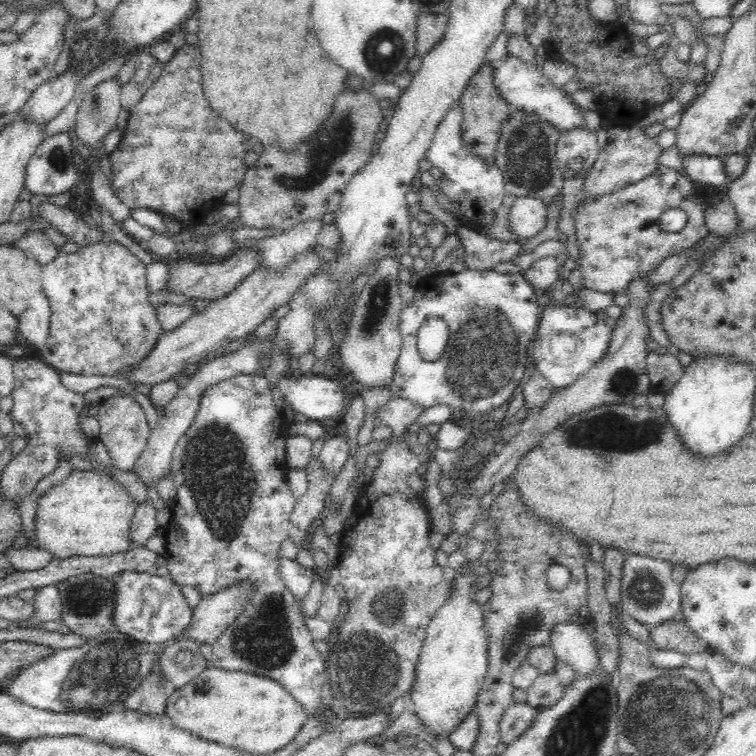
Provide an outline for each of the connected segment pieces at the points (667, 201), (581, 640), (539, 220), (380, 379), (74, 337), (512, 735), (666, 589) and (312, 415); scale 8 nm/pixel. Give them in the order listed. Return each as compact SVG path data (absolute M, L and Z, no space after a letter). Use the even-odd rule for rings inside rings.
M658 165L656 170L638 182L628 184L620 190L602 194L594 200L582 202L573 212L575 233L579 246L579 260L576 278L581 284L595 292L618 294L635 278L646 276L648 271L656 270L657 266L667 256L678 254L684 249L692 247L709 230L704 217L704 200L694 191L692 179L680 171ZM670 208L680 208L686 212L688 220L682 230L666 232L660 228L658 220L662 212Z
M572 621L556 623L550 631L549 645L557 658L570 665L578 675L600 669L593 636L581 624Z
M517 196L509 213L512 233L516 233L518 242L522 243L539 234L547 223L547 206L536 197Z
M384 257L376 264L376 272L370 275L370 280L366 282L366 286L362 288L362 292L356 296L356 304L352 306L353 314L348 324L345 337L336 353L340 356L340 360L344 367L349 370L353 378L358 382L359 386L368 387L388 387L392 382L396 364L402 350L402 337L399 332L400 312L404 306L404 302L400 297L398 289L399 285L399 270L402 268L397 257Z
M115 240L79 247L74 253L60 251L52 262L42 266L42 292L50 303L51 316L47 342L39 352L40 360L62 373L86 376L123 376L137 367L166 333L156 317L158 308L148 300L151 293L146 282L146 267L128 248Z
M513 702L506 708L500 720L500 740L507 746L516 740L533 723L540 708L526 703Z
M630 554L624 562L621 576L620 600L626 614L648 627L672 619L681 609L682 602L681 585L672 578L672 570L672 566L664 560Z
M324 375L282 377L276 383L299 419L323 421L337 418L354 397L343 394L343 384Z

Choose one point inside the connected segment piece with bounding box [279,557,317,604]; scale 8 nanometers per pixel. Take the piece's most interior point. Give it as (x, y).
(298, 580)

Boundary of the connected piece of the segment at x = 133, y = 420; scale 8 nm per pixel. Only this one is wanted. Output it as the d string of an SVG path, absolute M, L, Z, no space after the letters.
M119 395L103 400L98 408L97 419L101 426L97 440L106 447L110 463L120 470L132 471L150 436L146 415L138 412L138 407L139 403L132 396Z

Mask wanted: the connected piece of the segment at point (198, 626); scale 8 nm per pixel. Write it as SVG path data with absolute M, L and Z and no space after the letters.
M250 583L225 586L214 595L203 596L192 609L192 622L176 639L190 637L199 645L214 645L221 634L240 616L248 596L252 592Z

